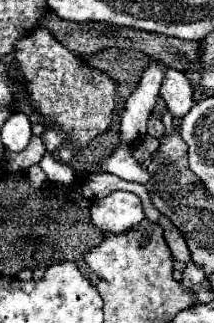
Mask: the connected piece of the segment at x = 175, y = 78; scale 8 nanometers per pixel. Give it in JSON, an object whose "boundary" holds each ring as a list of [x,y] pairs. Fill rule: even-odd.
{"boundary":[[[167,65],[167,73],[161,85],[161,97],[167,103],[173,117],[183,117],[193,107],[193,87],[183,71],[171,69]]]}

